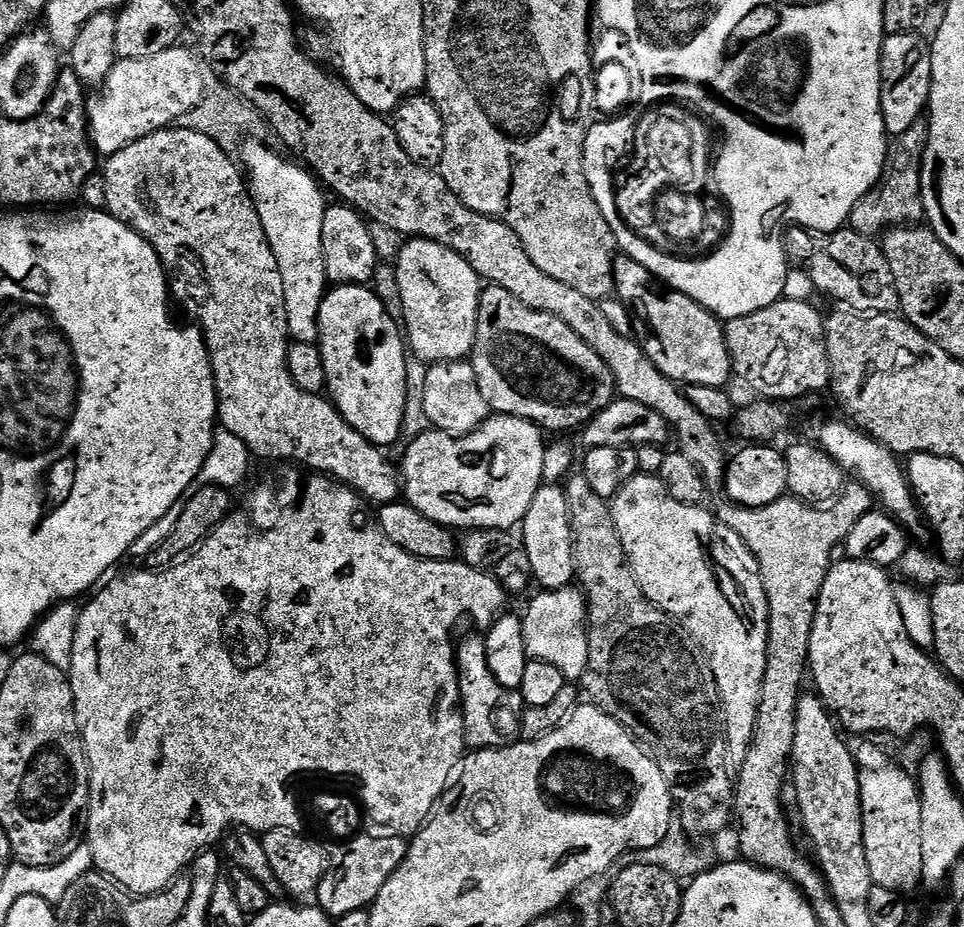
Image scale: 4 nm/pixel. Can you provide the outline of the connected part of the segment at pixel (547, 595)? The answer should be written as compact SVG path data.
M576 586L554 588L537 591L537 596L528 604L528 609L522 612L524 621L524 637L529 657L542 662L550 662L550 666L558 666L562 670L565 681L580 682L584 679L584 671L588 665L588 606L583 591Z

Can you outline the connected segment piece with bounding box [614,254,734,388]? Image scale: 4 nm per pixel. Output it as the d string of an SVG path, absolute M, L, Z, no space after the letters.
M620 254L614 262L614 289L615 299L624 303L626 310L632 315L632 331L635 339L642 345L644 352L658 366L658 370L674 383L687 386L714 386L724 388L728 379L733 379L732 359L730 350L726 346L724 324L713 312L708 312L694 298L686 298L678 290L669 288L668 285L656 279L656 275L642 262L634 262L634 258Z

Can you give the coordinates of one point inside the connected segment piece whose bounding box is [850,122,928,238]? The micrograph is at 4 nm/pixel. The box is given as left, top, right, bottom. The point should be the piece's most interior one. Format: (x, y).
(896, 200)

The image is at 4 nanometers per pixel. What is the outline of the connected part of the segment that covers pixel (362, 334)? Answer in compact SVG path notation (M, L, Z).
M341 284L324 293L318 343L326 366L327 395L345 422L372 444L389 446L399 441L404 430L409 353L397 317L382 306L371 287Z

